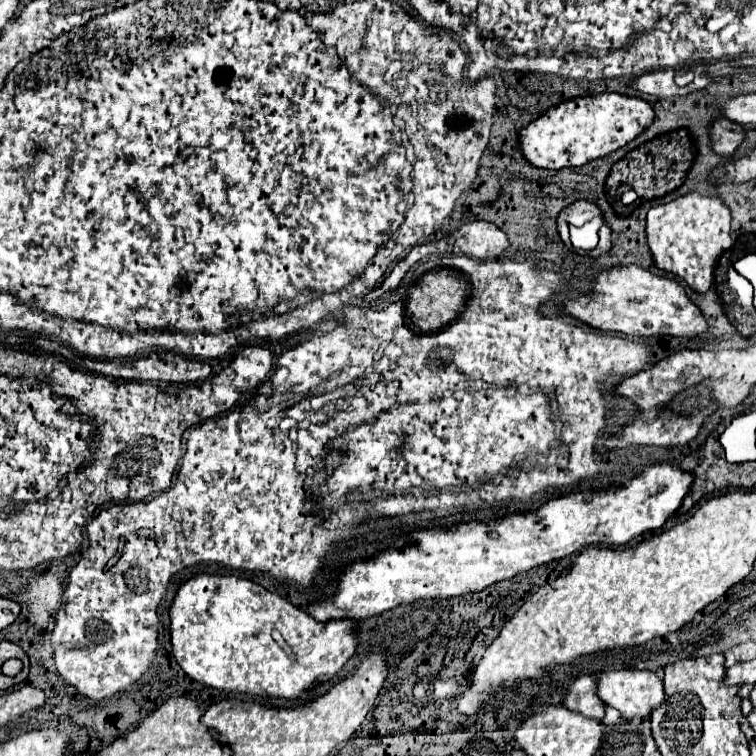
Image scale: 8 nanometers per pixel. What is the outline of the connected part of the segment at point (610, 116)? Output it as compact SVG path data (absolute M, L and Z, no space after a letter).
M619 93L585 95L563 101L547 109L541 117L525 125L517 133L519 151L523 157L541 169L563 169L579 167L587 161L605 157L619 147L633 141L649 123L653 123L651 105L637 97L627 97Z

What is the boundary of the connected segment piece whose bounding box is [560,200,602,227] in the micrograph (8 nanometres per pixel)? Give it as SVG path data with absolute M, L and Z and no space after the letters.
M579 200L567 208L567 211L562 211L560 214L565 214L564 219L572 225L577 227L583 226L591 217L583 214L584 212L591 211L591 215L602 215L602 211L595 205L595 203L587 200Z

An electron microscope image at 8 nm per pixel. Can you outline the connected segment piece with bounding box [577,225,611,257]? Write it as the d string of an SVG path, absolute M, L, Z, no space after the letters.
M607 225L601 227L601 233L599 233L599 245L595 249L589 249L589 251L577 251L579 255L587 255L587 257L599 257L603 253L607 253L611 249L611 229Z

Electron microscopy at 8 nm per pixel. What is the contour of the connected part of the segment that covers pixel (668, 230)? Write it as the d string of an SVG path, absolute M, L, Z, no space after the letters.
M687 193L667 205L657 205L647 213L647 245L655 265L681 277L693 291L705 293L713 285L713 267L717 257L733 241L729 237L729 209L715 197Z

